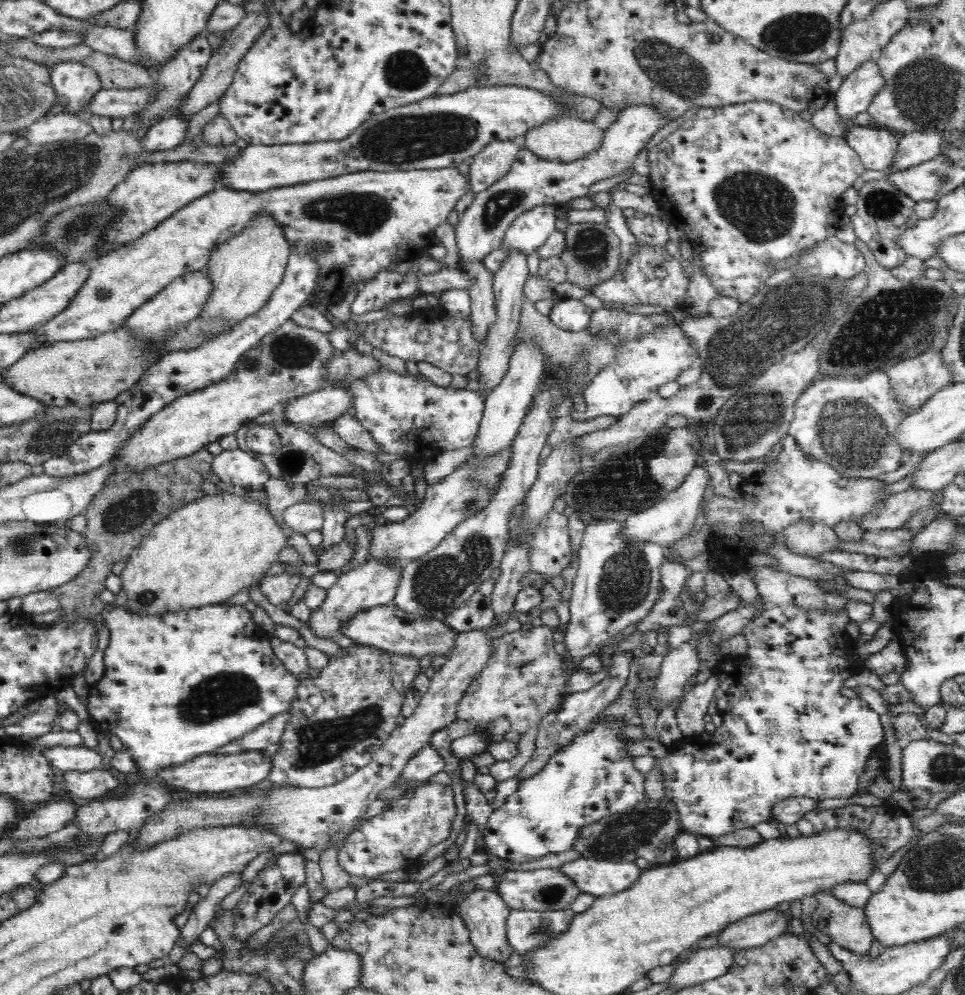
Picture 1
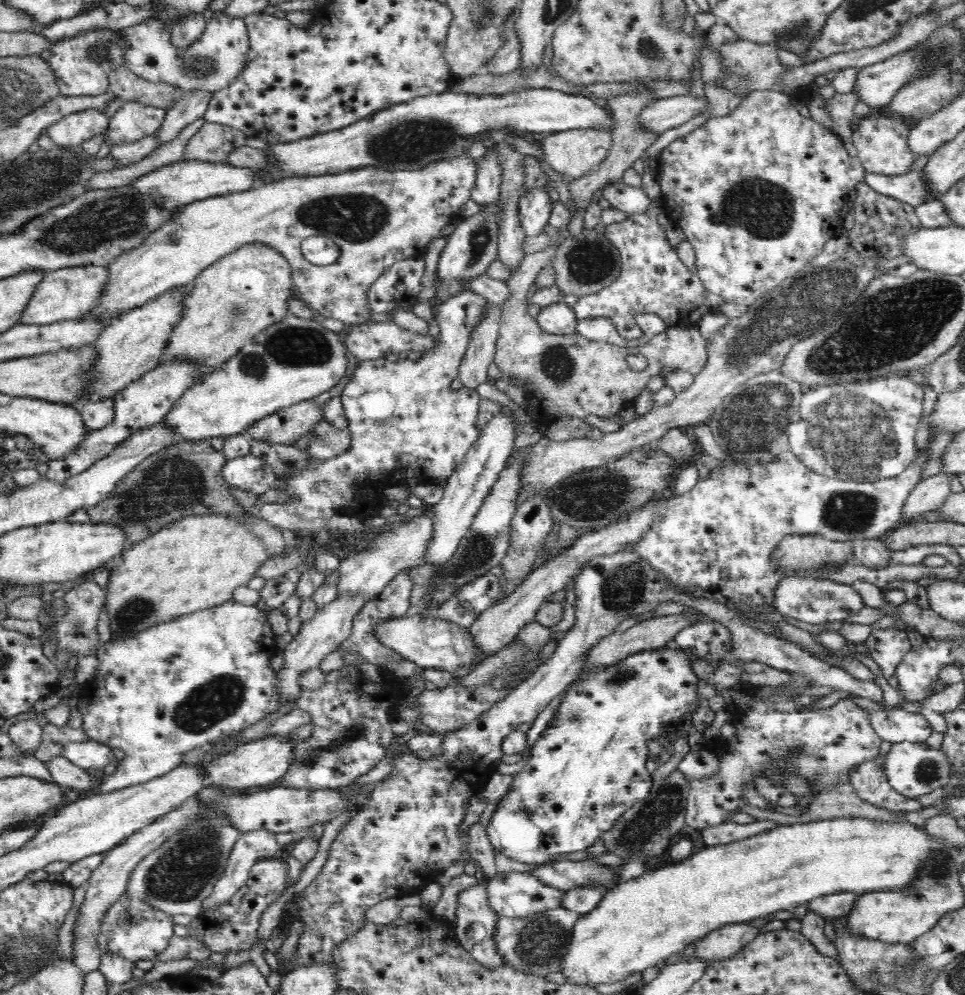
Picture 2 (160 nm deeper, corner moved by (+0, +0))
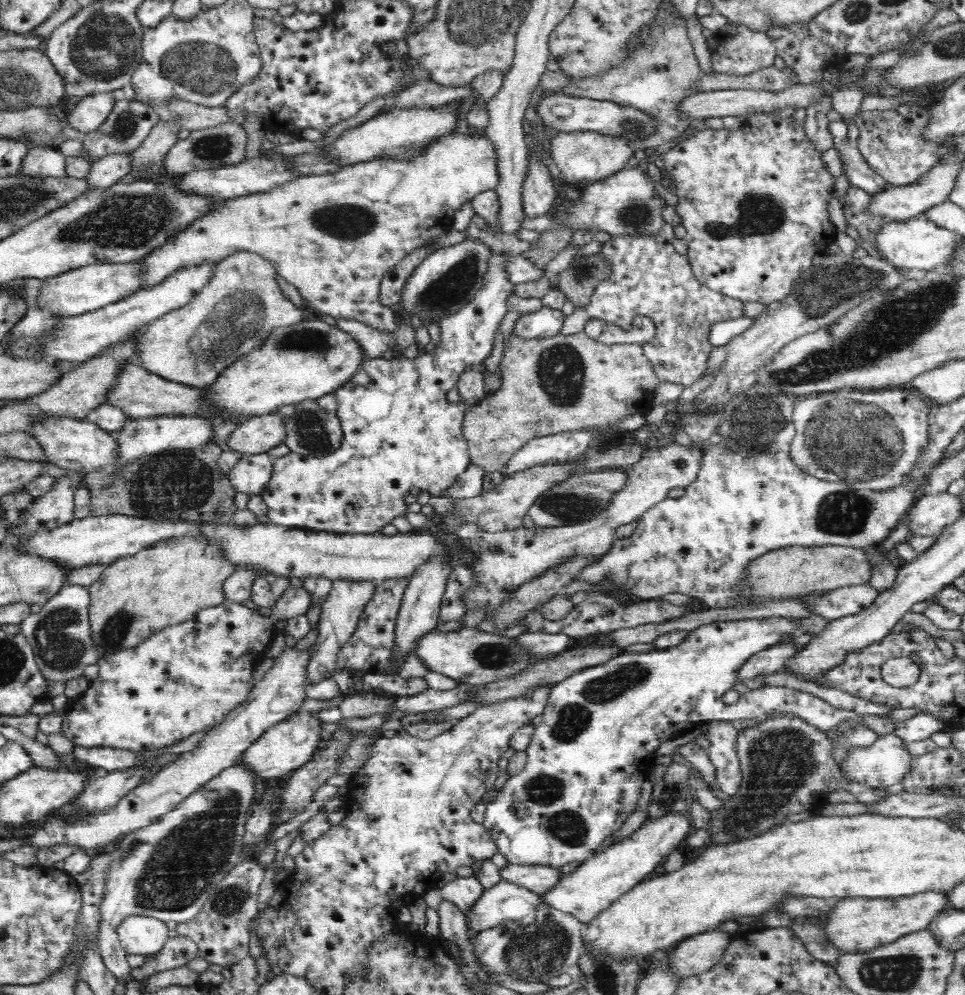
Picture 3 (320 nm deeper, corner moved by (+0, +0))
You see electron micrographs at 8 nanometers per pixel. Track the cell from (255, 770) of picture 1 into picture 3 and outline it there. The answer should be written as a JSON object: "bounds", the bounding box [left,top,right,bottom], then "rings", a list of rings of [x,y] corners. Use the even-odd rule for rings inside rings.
{"bounds":[241,712,322,778],"rings":[[[294,712],[288,718],[273,724],[260,736],[248,750],[243,752],[241,760],[251,768],[259,778],[280,778],[288,772],[306,764],[315,754],[322,742],[322,722],[317,714],[312,712]]]}

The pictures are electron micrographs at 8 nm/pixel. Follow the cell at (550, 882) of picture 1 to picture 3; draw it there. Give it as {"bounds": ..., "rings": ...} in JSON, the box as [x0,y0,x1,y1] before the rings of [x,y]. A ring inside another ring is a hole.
{"bounds":[464,880,541,934],"rings":[[[501,880],[495,887],[483,891],[468,912],[464,912],[466,928],[469,933],[478,934],[506,921],[529,925],[535,921],[538,904],[541,904],[538,893]]]}

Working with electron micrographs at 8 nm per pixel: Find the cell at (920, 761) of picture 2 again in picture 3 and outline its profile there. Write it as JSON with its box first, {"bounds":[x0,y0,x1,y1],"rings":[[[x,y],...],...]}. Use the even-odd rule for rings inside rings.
{"bounds":[839,732,912,789],"rings":[[[886,732],[878,736],[874,744],[846,750],[844,762],[839,765],[839,768],[848,784],[880,789],[883,786],[892,786],[892,784],[902,782],[902,778],[910,770],[910,762],[912,762],[912,755],[904,749],[904,741],[893,732]]]}

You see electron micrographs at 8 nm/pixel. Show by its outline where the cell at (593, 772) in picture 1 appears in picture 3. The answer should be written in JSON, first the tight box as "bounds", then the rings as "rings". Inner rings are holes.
{"bounds":[483,616,948,868],"rings":[[[772,616],[771,618],[746,618],[746,620],[720,620],[720,622],[712,622],[712,624],[704,624],[692,630],[689,634],[678,644],[677,646],[672,646],[670,648],[665,648],[664,650],[657,651],[648,651],[641,654],[628,654],[622,652],[620,655],[602,662],[602,664],[597,664],[596,666],[583,668],[582,670],[572,673],[572,676],[566,678],[566,680],[561,680],[554,685],[551,685],[551,692],[548,698],[548,703],[546,704],[544,713],[542,714],[542,722],[535,726],[535,733],[533,734],[532,740],[526,748],[527,754],[527,763],[523,771],[519,774],[510,776],[508,780],[504,783],[503,787],[499,792],[495,793],[492,797],[492,802],[486,802],[486,810],[483,818],[483,825],[486,827],[486,830],[490,833],[490,837],[496,841],[496,847],[498,848],[498,853],[503,854],[506,858],[506,862],[512,864],[530,864],[530,865],[540,865],[548,866],[554,868],[560,868],[561,866],[566,866],[566,864],[572,864],[572,862],[577,862],[582,864],[586,859],[593,857],[596,854],[596,849],[599,846],[602,846],[606,836],[612,834],[614,830],[618,830],[626,818],[632,814],[636,804],[638,804],[638,798],[640,798],[640,792],[642,792],[642,784],[647,780],[647,774],[651,769],[653,764],[652,758],[654,752],[658,748],[659,744],[666,742],[667,740],[672,740],[677,733],[681,732],[692,732],[698,728],[701,724],[706,724],[708,721],[712,720],[724,720],[724,721],[736,721],[736,720],[751,720],[753,718],[761,718],[762,716],[774,716],[775,713],[786,713],[786,715],[798,716],[800,719],[808,721],[810,724],[817,726],[820,730],[828,732],[832,729],[838,722],[842,720],[863,720],[870,729],[874,732],[877,732],[879,736],[886,734],[886,732],[893,732],[896,736],[899,736],[903,741],[918,742],[918,740],[926,740],[930,738],[932,734],[938,731],[947,730],[948,725],[934,719],[934,717],[922,713],[921,711],[918,714],[915,714],[913,717],[908,718],[907,720],[900,720],[898,722],[892,721],[888,715],[876,717],[876,715],[871,714],[860,714],[856,712],[849,712],[848,710],[841,710],[840,708],[835,708],[813,696],[803,691],[792,690],[792,688],[787,687],[759,687],[756,690],[749,690],[741,694],[740,699],[736,704],[730,704],[727,706],[722,701],[724,694],[734,688],[737,683],[738,671],[741,669],[741,666],[753,655],[761,650],[766,650],[768,647],[778,644],[781,640],[786,640],[786,638],[795,637],[798,634],[808,634],[808,632],[803,632],[799,624],[800,619],[793,618],[780,618],[777,616]]]}

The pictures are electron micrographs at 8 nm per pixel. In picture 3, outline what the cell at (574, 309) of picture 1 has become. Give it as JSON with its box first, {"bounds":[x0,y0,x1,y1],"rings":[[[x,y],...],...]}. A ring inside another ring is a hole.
{"bounds":[511,307,564,340],"rings":[[[548,307],[541,308],[538,312],[520,313],[511,335],[524,340],[545,339],[557,335],[564,320],[562,311]]]}

